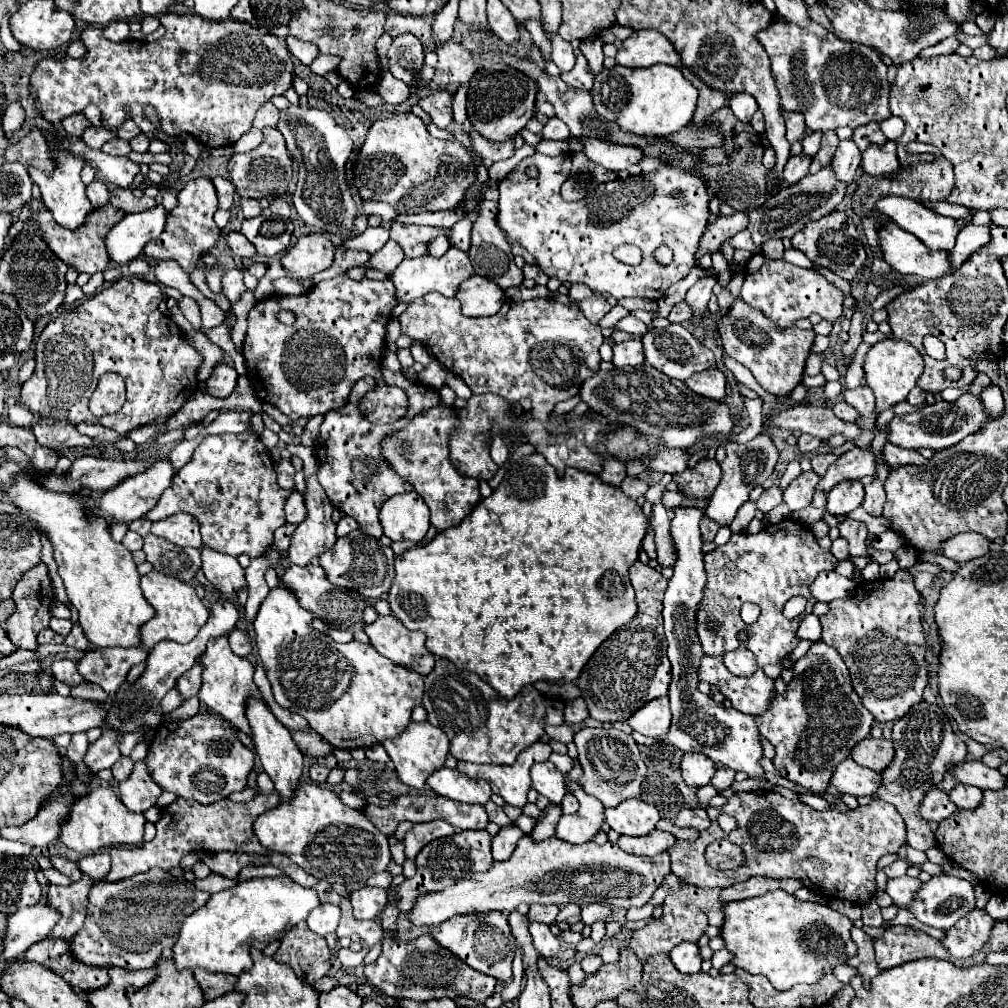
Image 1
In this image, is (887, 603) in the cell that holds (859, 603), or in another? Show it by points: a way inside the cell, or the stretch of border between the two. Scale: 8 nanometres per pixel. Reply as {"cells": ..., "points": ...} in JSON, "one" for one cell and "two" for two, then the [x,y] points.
{"cells":"one","points":[[873,612]]}

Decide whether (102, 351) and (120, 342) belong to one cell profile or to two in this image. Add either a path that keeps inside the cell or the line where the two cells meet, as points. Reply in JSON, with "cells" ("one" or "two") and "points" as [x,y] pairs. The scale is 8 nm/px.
{"cells":"one","points":[[105,351]]}

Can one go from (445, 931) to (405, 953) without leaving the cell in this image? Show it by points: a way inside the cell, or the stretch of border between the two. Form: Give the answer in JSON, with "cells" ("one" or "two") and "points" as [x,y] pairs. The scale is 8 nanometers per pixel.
{"cells":"two","points":[[395,937],[400,942],[410,943],[425,935],[430,935],[434,942],[450,951]]}

